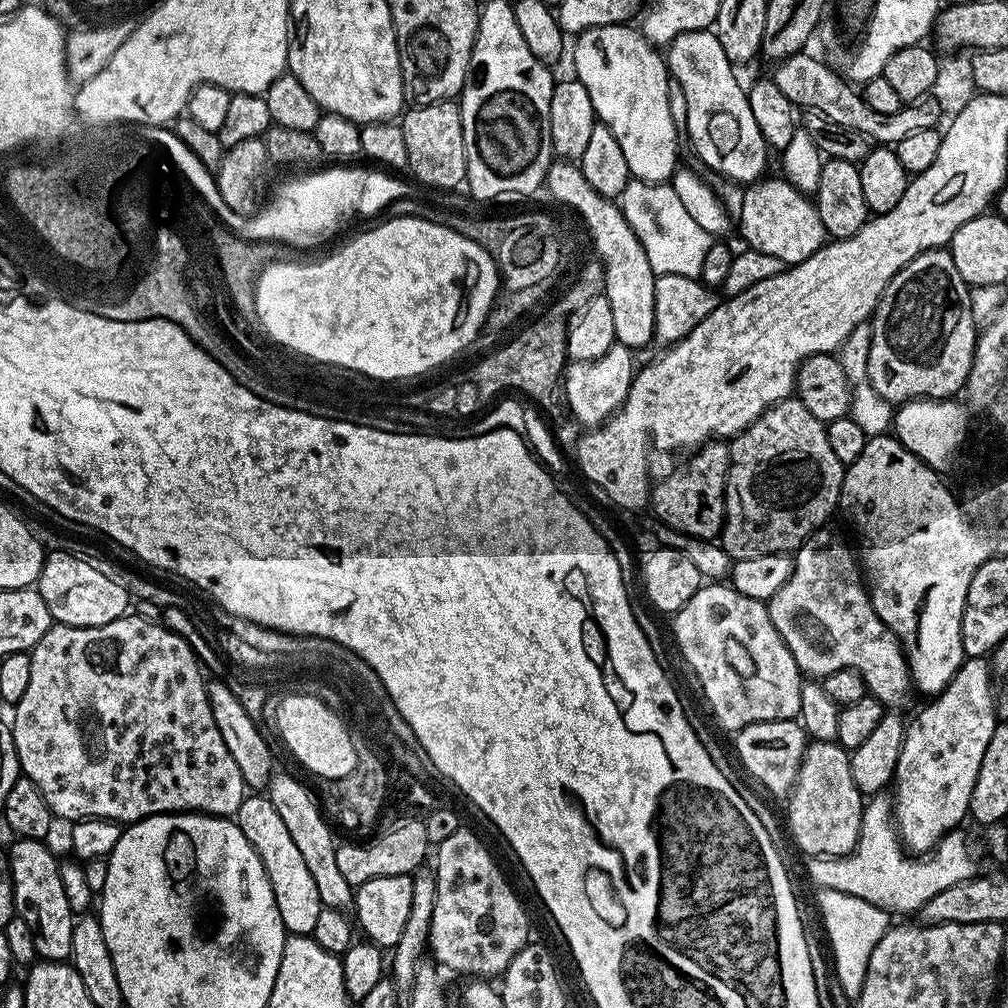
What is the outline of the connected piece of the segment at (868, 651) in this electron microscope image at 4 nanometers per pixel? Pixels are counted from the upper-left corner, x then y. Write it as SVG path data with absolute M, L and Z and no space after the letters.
M828 526L816 529L796 549L790 578L766 602L770 622L774 622L774 630L778 630L790 654L794 654L794 662L800 667L801 673L808 675L809 672L812 675L809 677L823 678L834 674L834 670L849 668L864 679L865 689L878 697L885 709L903 709L914 680L913 673L908 670L908 657L900 641L878 618L869 589L862 579L862 568L857 557L855 560L847 542L830 529Z

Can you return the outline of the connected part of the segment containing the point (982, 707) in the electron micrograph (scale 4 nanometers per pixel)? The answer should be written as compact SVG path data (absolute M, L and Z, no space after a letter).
M970 656L961 664L960 669L951 673L948 685L940 692L940 697L937 700L932 700L920 713L917 714L913 720L905 727L904 741L902 742L902 750L898 754L898 766L896 767L896 775L894 777L894 789L896 793L891 793L890 803L894 813L894 823L896 831L899 835L901 844L905 849L912 854L927 854L940 843L940 839L946 835L947 832L959 829L960 823L963 822L964 816L969 815L968 807L970 806L970 794L974 790L974 782L978 778L978 770L982 766L982 754L986 754L986 746L990 746L990 738L994 734L998 717L996 715L996 701L994 699L994 689L992 686L992 670L989 661L982 656Z

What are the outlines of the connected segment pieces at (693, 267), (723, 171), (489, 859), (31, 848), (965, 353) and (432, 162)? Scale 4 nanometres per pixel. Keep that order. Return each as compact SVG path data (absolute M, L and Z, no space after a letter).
M629 179L626 190L620 197L620 205L629 226L642 242L656 275L682 275L695 279L699 277L702 261L714 238L688 215L671 183L650 184L644 180Z
M715 31L687 32L674 38L666 48L668 75L677 80L686 98L686 120L683 127L688 130L688 140L696 151L696 156L712 172L717 172L725 181L747 186L765 175L764 167L768 164L770 149L762 138L762 130L758 130L758 122L754 122L754 110L750 110L750 102L745 85L740 85L736 77L737 69L726 58L726 50L722 50L722 42L718 42Z
M462 826L454 834L450 834L450 838L446 838L446 842L435 845L434 860L436 856L436 868L434 867L434 875L436 877L436 901L434 902L434 914L430 922L430 934L428 935L428 944L436 951L434 960L441 969L447 970L449 968L452 972L465 972L465 977L468 978L496 978L503 977L504 971L510 966L510 962L514 962L514 954L518 954L524 949L525 944L529 943L530 936L528 936L528 916L524 913L524 908L520 905L520 900L516 897L514 889L508 885L508 880L504 877L502 869L496 865L496 860L492 857L492 852L475 836L472 832L467 832L467 827Z
M16 838L7 849L8 865L12 875L12 907L30 926L34 934L36 955L40 960L67 961L72 954L72 926L74 914L70 902L66 902L66 890L62 890L60 864L43 840Z
M929 248L918 258L914 258L898 274L894 274L892 281L886 286L886 290L880 296L880 302L870 320L872 326L872 345L869 348L868 380L874 390L893 406L899 406L908 400L947 400L957 395L956 391L963 389L968 382L968 375L972 369L972 359L976 353L976 338L978 325L972 317L972 293L970 286L958 274L958 266L954 266L951 251L944 248Z
M455 99L409 107L403 113L402 127L406 138L407 171L412 172L418 183L428 188L456 188L465 183L466 146L462 138L460 106Z

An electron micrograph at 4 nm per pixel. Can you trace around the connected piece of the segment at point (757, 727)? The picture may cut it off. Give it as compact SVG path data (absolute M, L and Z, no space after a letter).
M799 719L754 722L735 733L734 740L736 740L734 756L739 767L743 771L745 768L770 795L787 797L798 778L804 749L810 743L809 737L804 731L804 725L800 723Z

